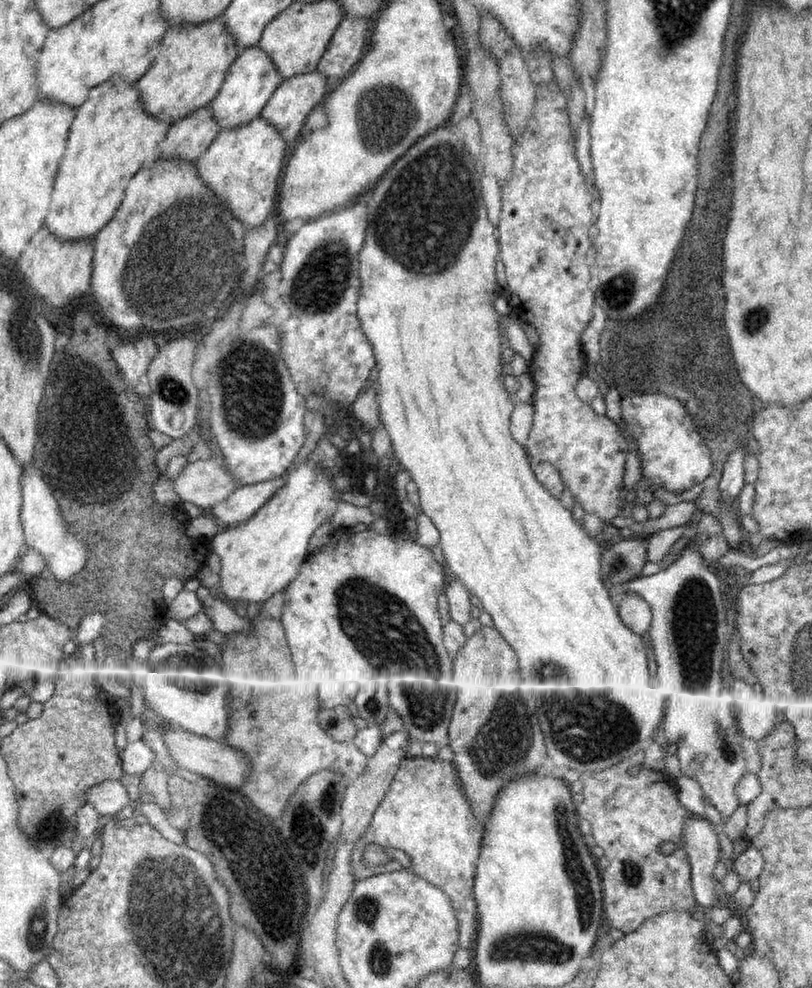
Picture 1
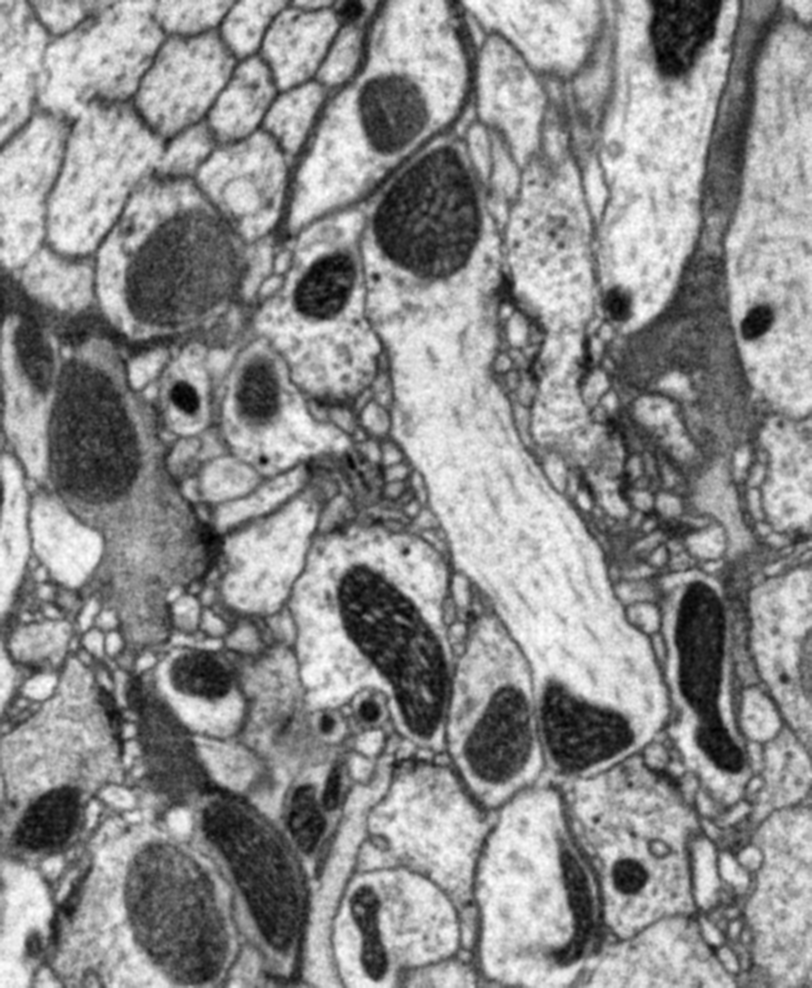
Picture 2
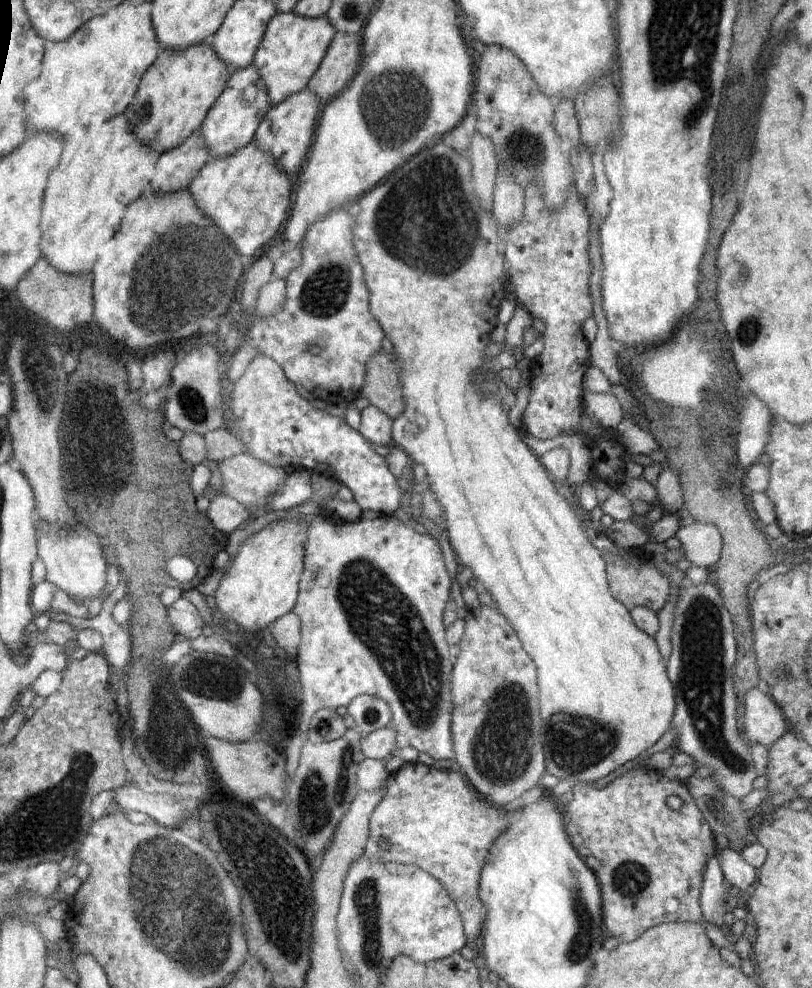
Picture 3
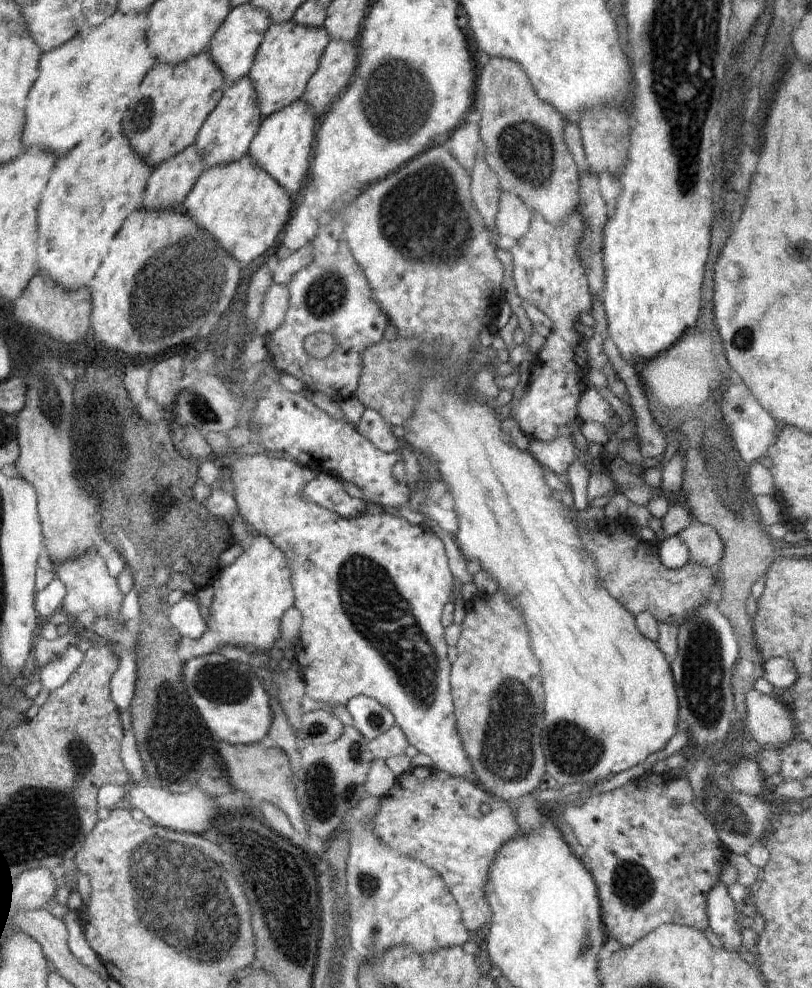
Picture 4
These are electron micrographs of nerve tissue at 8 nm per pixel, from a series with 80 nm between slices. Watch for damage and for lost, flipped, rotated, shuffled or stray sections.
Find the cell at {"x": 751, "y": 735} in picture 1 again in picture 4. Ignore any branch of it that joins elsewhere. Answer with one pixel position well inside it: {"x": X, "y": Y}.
{"x": 770, "y": 723}

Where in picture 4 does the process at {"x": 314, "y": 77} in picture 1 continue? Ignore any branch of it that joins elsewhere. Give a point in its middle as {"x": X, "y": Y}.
{"x": 282, "y": 147}

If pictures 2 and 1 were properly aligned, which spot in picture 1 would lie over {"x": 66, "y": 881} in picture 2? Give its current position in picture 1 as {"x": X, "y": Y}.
{"x": 70, "y": 881}

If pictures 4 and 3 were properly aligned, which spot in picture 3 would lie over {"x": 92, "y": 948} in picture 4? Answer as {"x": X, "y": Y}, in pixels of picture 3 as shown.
{"x": 92, "y": 948}

